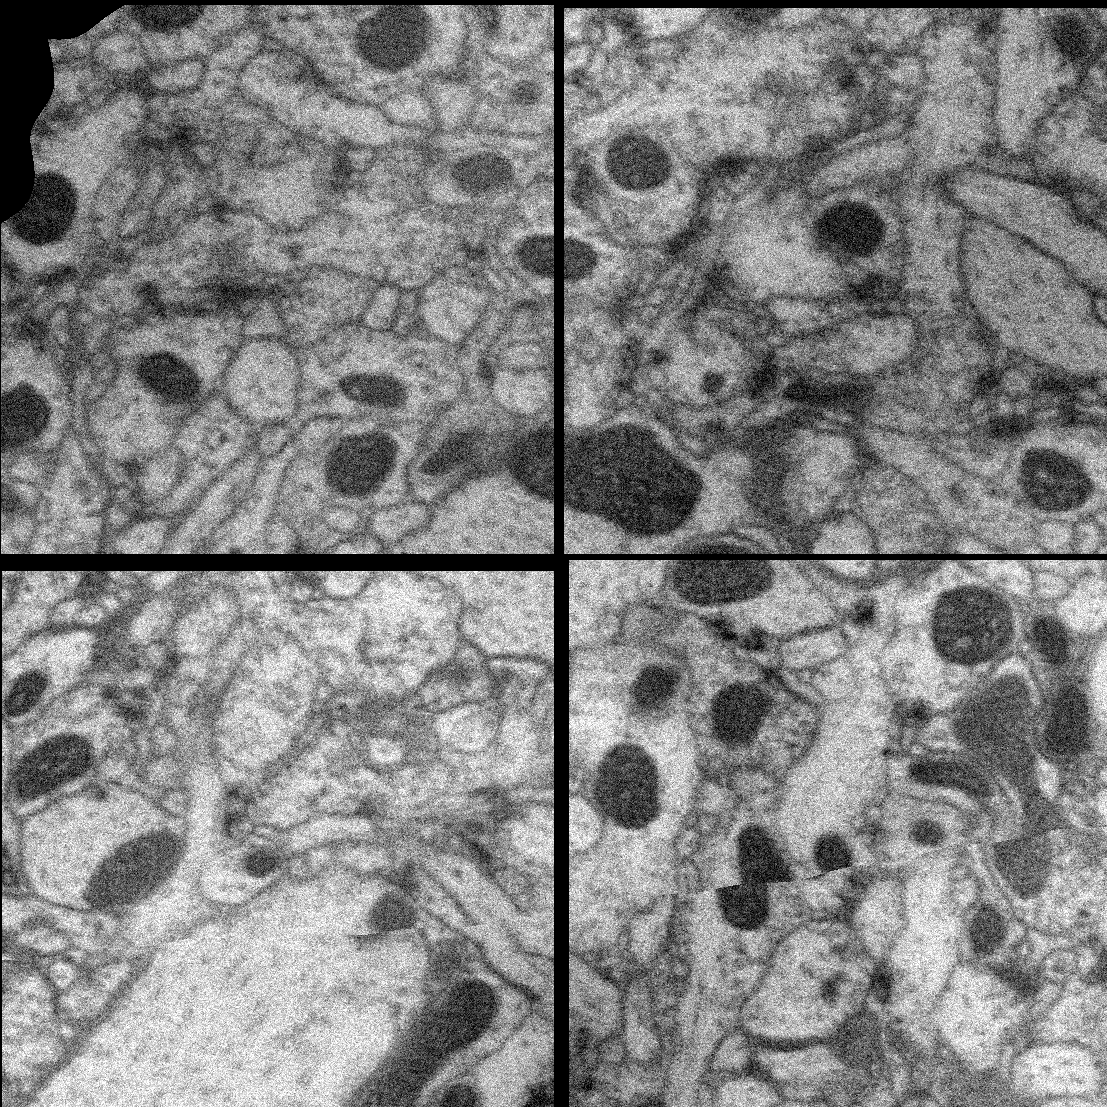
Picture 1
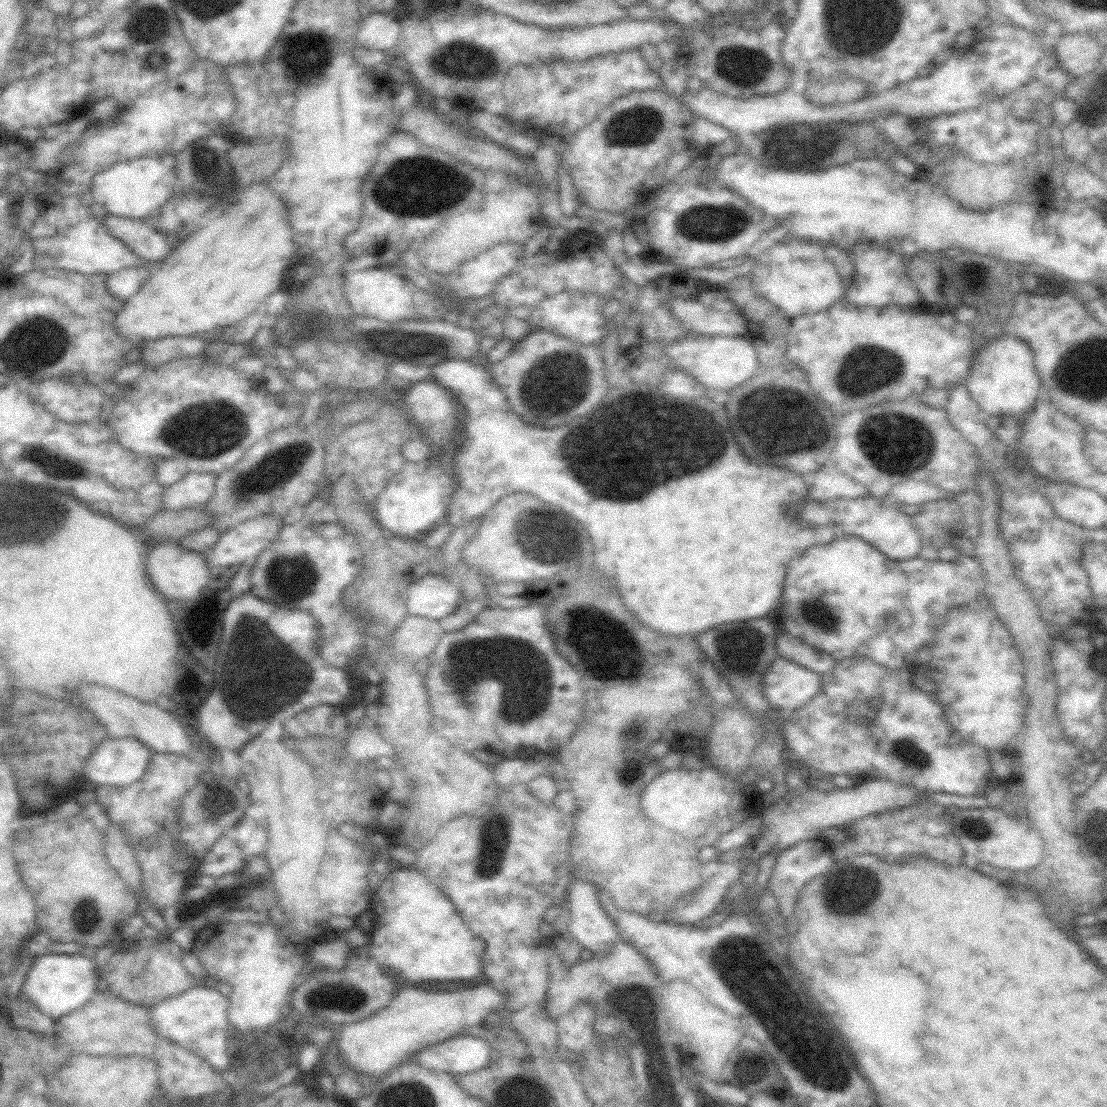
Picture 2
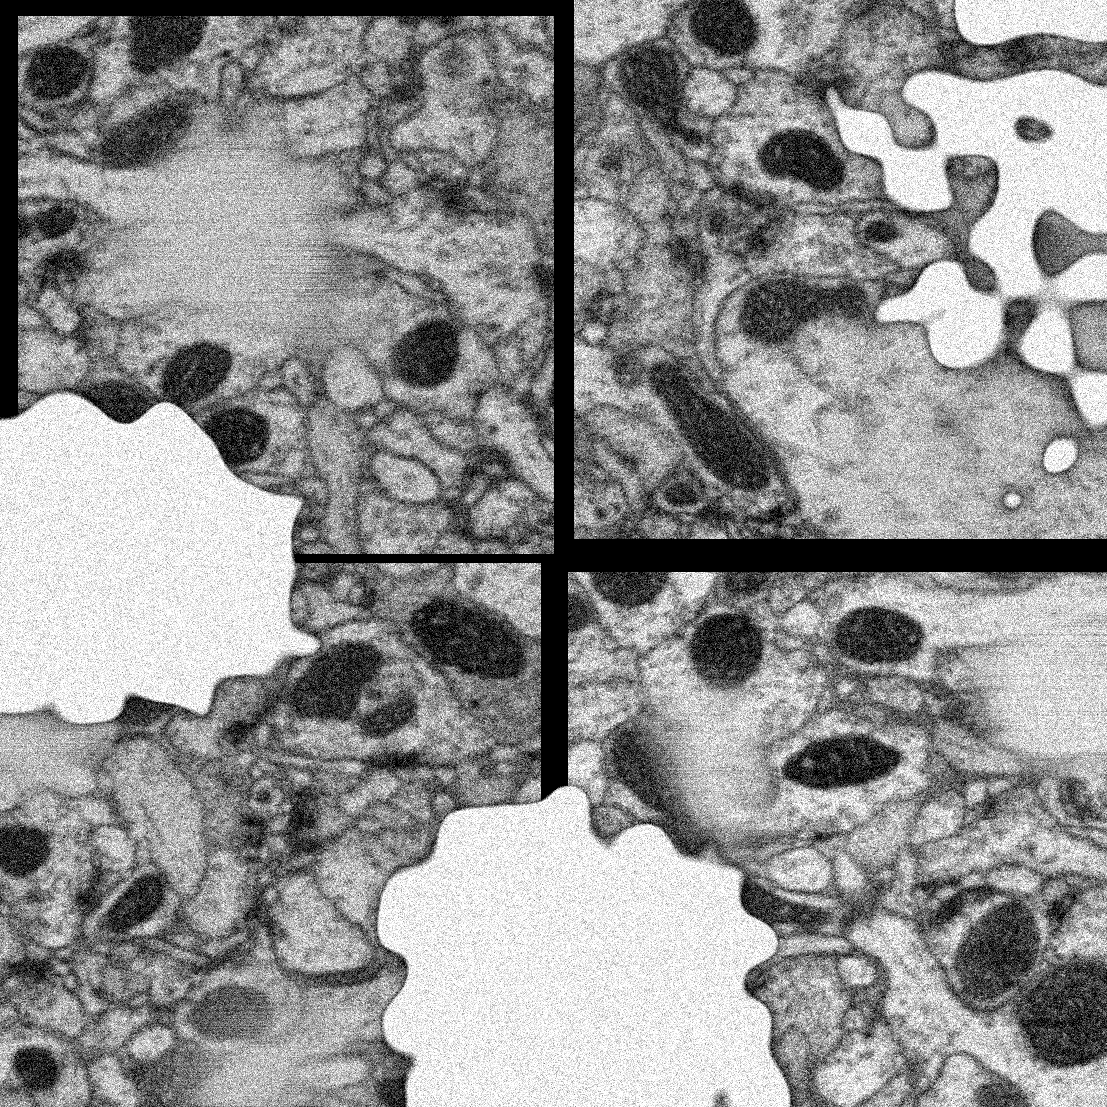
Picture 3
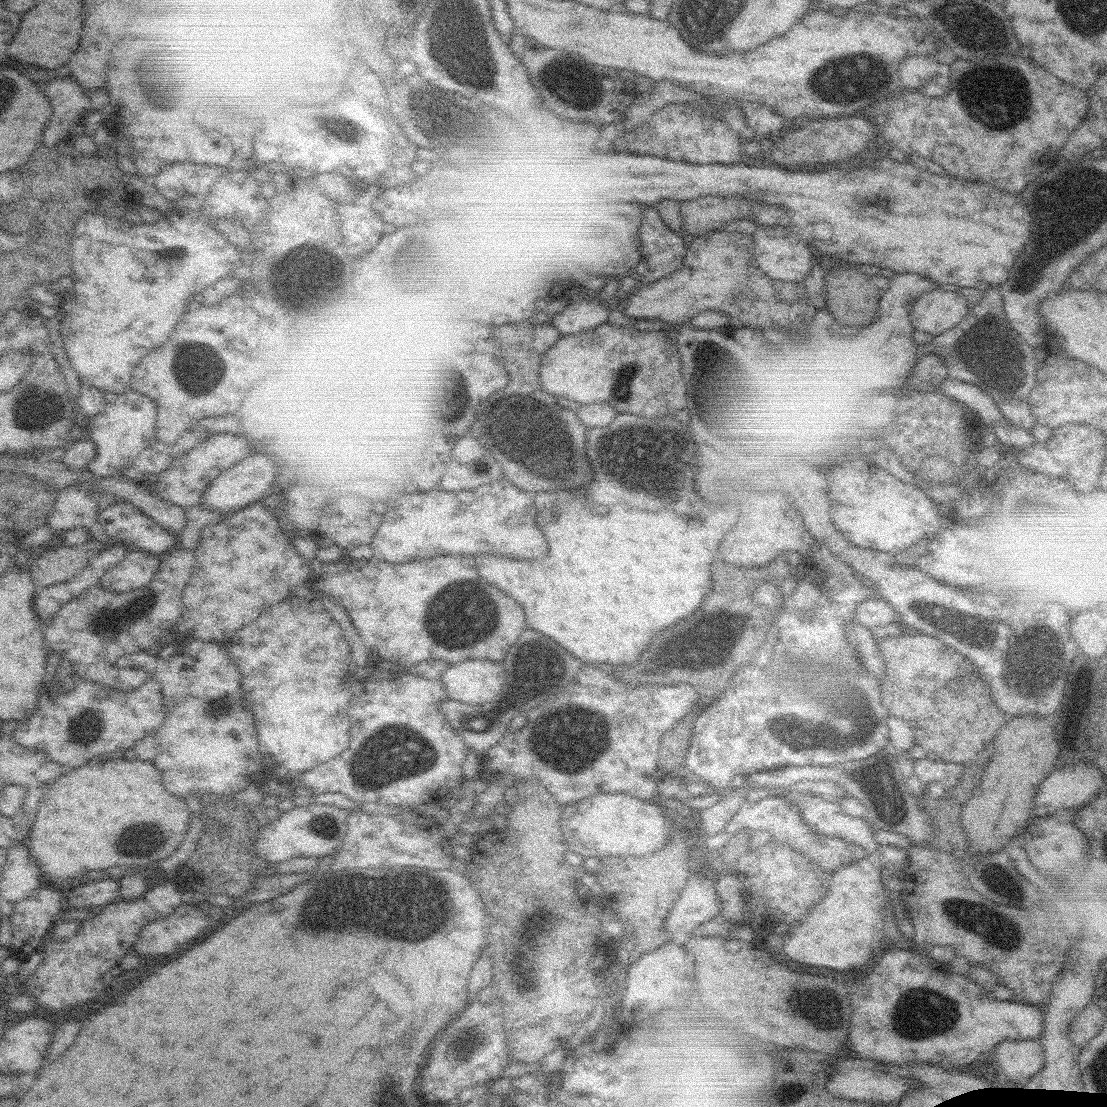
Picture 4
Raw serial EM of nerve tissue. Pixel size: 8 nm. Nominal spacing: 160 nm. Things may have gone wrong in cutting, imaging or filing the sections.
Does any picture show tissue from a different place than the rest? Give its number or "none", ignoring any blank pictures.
none

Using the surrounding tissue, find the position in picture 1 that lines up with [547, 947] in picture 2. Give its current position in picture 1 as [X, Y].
[682, 990]

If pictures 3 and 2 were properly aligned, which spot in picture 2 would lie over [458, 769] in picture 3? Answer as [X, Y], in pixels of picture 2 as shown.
[575, 768]

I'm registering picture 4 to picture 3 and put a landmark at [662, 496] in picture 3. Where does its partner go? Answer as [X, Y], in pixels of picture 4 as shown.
[533, 1082]

